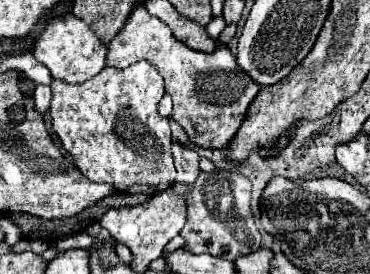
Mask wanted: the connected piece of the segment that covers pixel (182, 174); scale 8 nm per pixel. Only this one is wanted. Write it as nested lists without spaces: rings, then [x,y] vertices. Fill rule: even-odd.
[[[173,140],[171,150],[173,150],[175,166],[177,166],[177,182],[193,184],[199,174],[199,154],[191,146],[185,146],[177,140]]]

